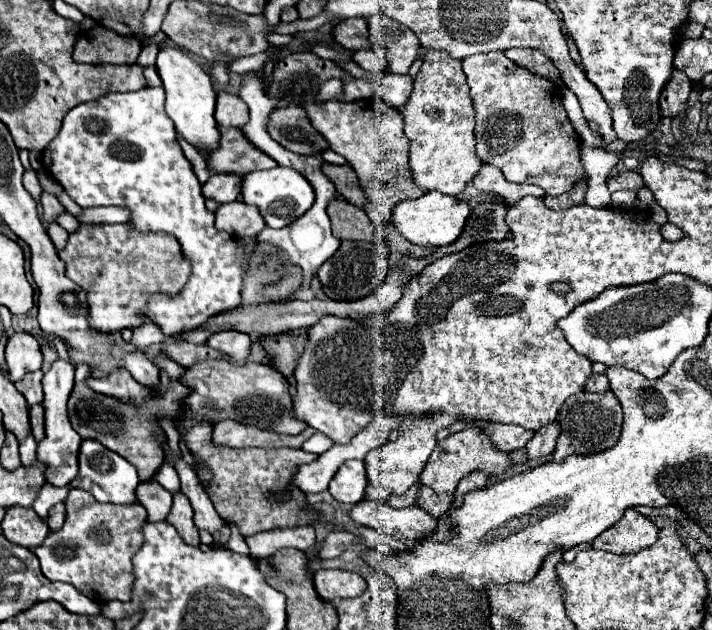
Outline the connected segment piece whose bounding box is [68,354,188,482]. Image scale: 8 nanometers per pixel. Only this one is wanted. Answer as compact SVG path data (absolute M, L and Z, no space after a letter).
M158 354L158 366L164 368L170 376L170 388L166 390L164 396L152 394L152 398L142 406L142 408L134 408L134 406L124 406L122 402L110 400L104 394L98 394L94 390L90 390L86 386L86 382L78 382L78 370L76 370L76 380L74 380L74 388L68 400L68 418L72 428L82 436L82 438L90 438L90 440L98 440L100 444L104 444L106 448L118 452L122 458L126 458L128 462L132 462L132 466L136 466L140 480L150 480L154 478L154 474L158 472L158 468L164 462L164 452L158 444L156 438L152 438L152 430L158 426L160 428L160 416L168 416L174 424L176 424L176 414L180 412L180 404L178 398L188 394L188 388L184 384L178 382L180 374L184 374L184 366L172 362L170 358L166 358L164 354Z

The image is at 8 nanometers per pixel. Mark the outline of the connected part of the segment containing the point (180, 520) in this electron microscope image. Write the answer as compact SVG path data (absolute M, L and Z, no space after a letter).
M180 492L174 494L174 504L172 504L172 510L166 518L166 522L170 522L178 534L184 538L186 544L192 544L192 546L200 546L200 538L198 538L198 528L192 520L194 512L192 512L192 506L188 502L188 498Z

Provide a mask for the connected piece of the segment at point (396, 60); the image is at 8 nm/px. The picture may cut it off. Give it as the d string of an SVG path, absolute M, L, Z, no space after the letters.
M384 14L368 18L372 50L388 62L390 74L408 74L408 68L420 54L420 42L410 28L394 22Z

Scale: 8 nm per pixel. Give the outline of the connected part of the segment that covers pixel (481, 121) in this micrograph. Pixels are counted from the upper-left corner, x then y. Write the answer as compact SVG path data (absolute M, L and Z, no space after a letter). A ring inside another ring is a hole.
M504 52L468 56L462 68L476 110L476 154L484 164L500 168L508 182L536 184L550 196L560 196L586 178L580 164L580 138L566 118L560 88L520 68Z

